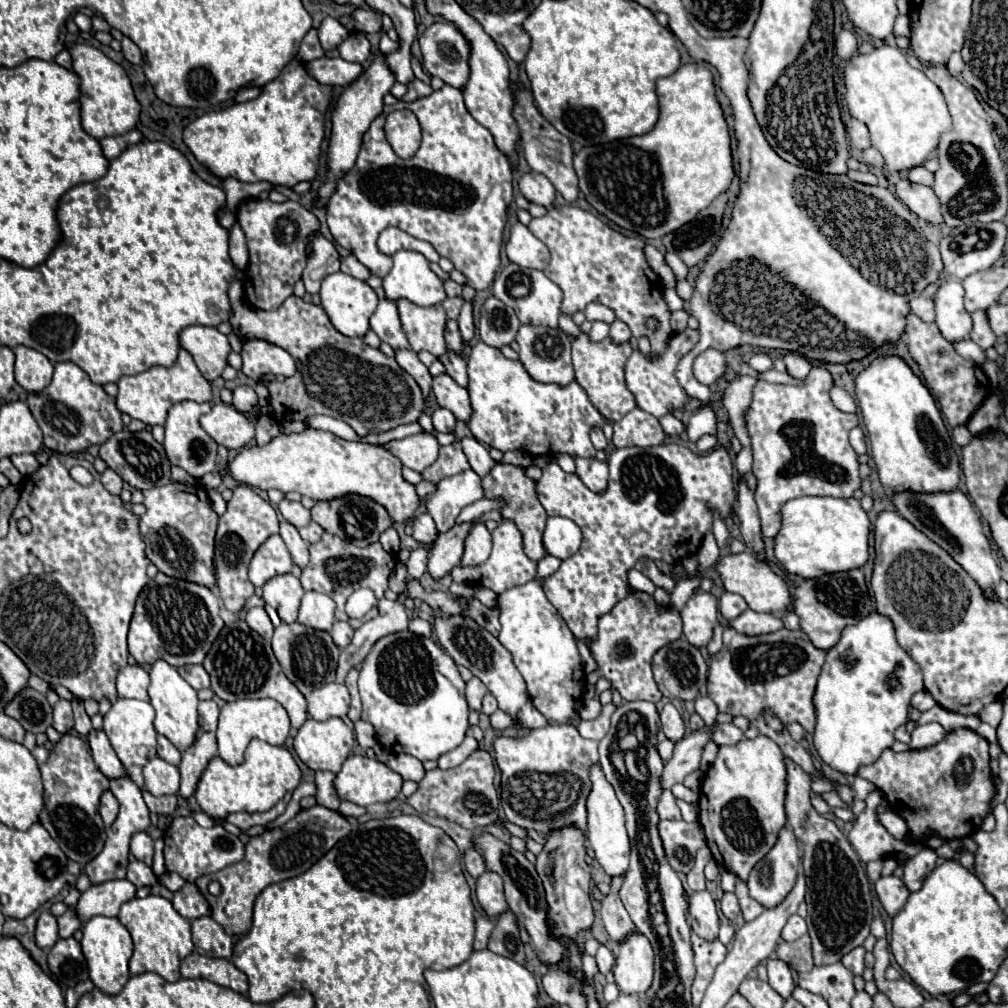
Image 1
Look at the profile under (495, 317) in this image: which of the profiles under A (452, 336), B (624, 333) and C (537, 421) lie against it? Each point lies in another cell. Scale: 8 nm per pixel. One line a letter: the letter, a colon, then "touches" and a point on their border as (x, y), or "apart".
A: apart
B: apart
C: touches (488, 344)

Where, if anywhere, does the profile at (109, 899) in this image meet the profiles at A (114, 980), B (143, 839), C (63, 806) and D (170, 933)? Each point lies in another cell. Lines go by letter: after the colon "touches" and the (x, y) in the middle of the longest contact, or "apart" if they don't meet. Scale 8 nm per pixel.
A: touches (100, 915)
B: apart
C: apart
D: touches (122, 904)

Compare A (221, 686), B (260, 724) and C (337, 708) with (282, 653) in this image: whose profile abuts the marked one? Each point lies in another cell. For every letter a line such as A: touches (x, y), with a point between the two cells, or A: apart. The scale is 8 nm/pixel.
A: touches (284, 672)
B: apart
C: touches (319, 687)

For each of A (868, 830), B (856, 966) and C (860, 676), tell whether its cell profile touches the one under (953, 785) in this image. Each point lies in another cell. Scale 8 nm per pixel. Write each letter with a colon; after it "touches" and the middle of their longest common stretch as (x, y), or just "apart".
A: touches (884, 795)
B: apart
C: touches (874, 762)

